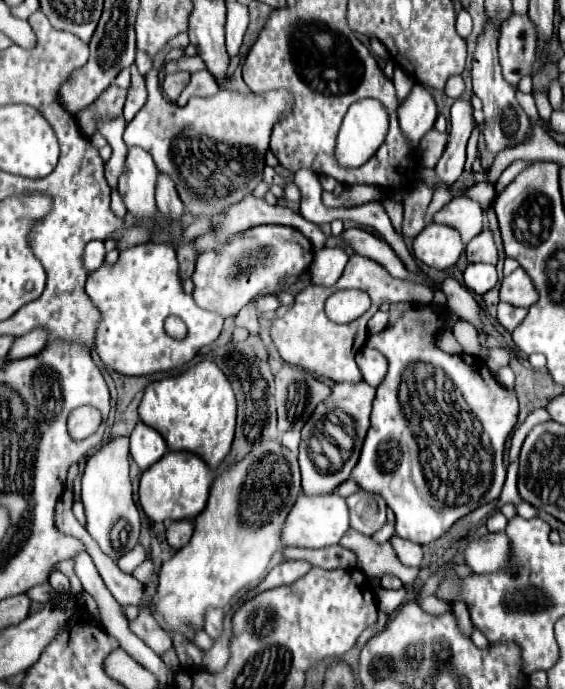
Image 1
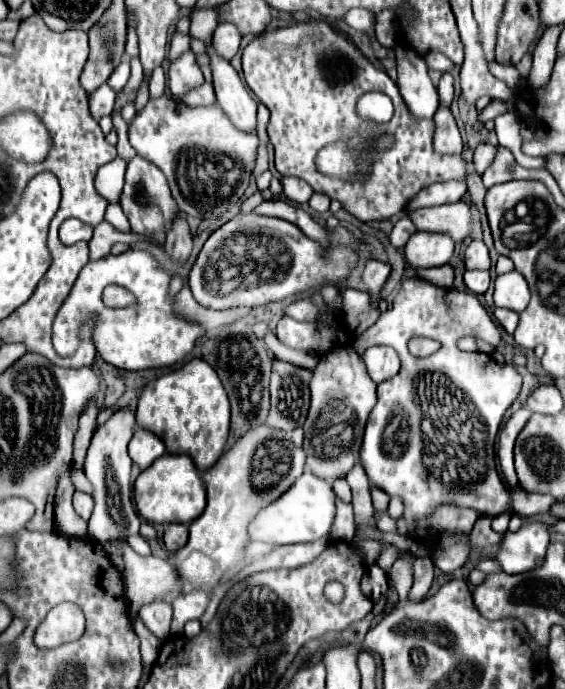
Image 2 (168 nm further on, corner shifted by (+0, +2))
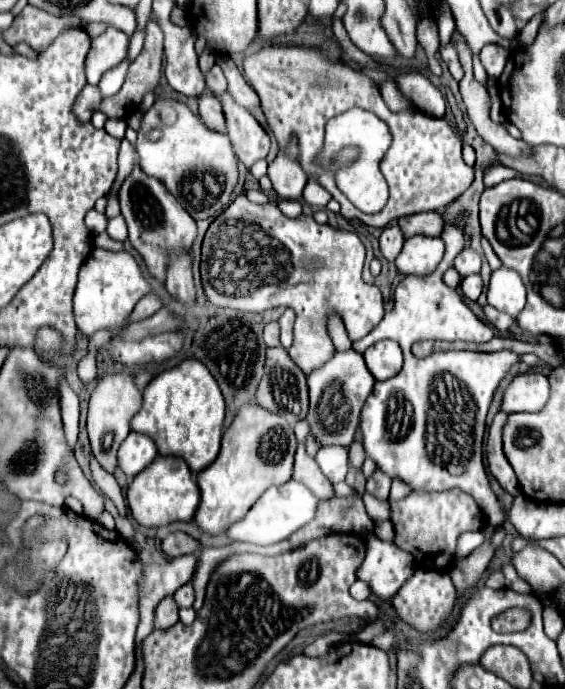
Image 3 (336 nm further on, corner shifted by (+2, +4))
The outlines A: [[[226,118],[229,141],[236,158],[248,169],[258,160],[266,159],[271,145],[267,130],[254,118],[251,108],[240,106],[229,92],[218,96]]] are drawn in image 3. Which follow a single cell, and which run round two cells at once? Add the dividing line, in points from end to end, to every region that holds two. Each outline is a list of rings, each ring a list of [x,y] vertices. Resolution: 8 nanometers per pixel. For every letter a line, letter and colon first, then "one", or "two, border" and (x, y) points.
A: one

